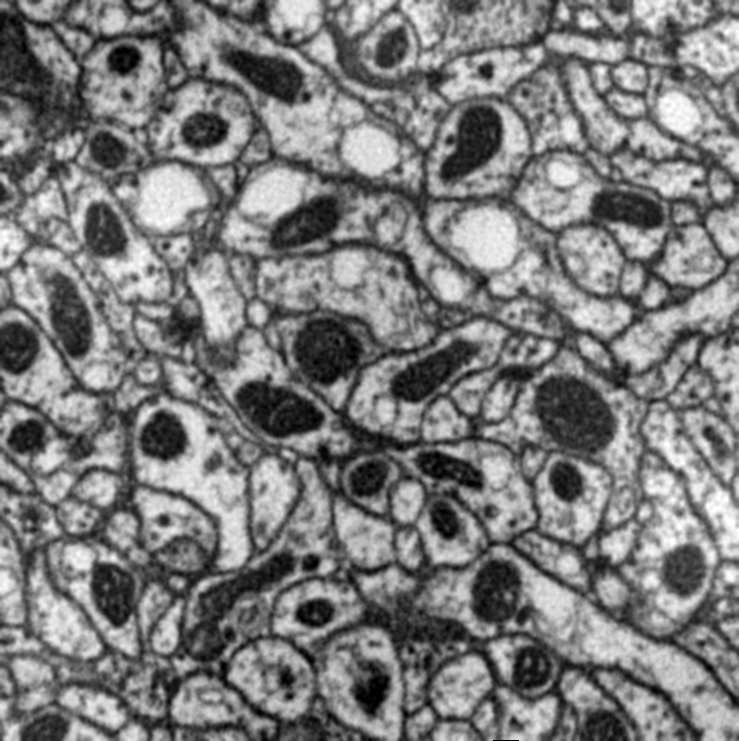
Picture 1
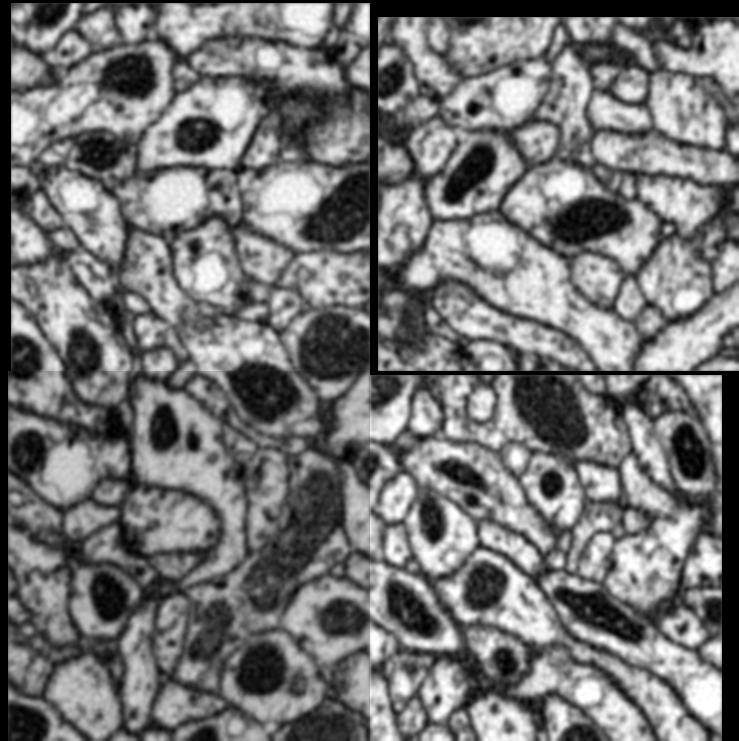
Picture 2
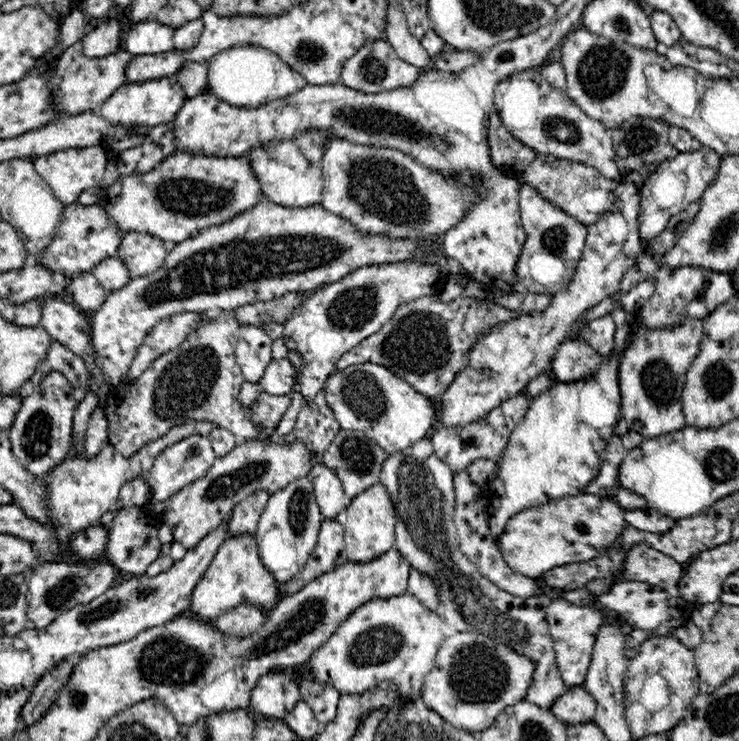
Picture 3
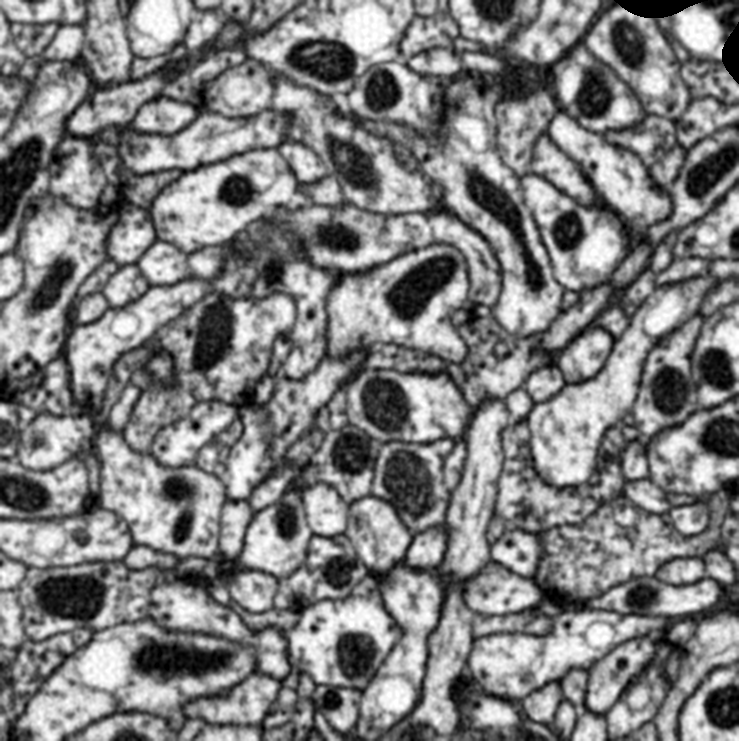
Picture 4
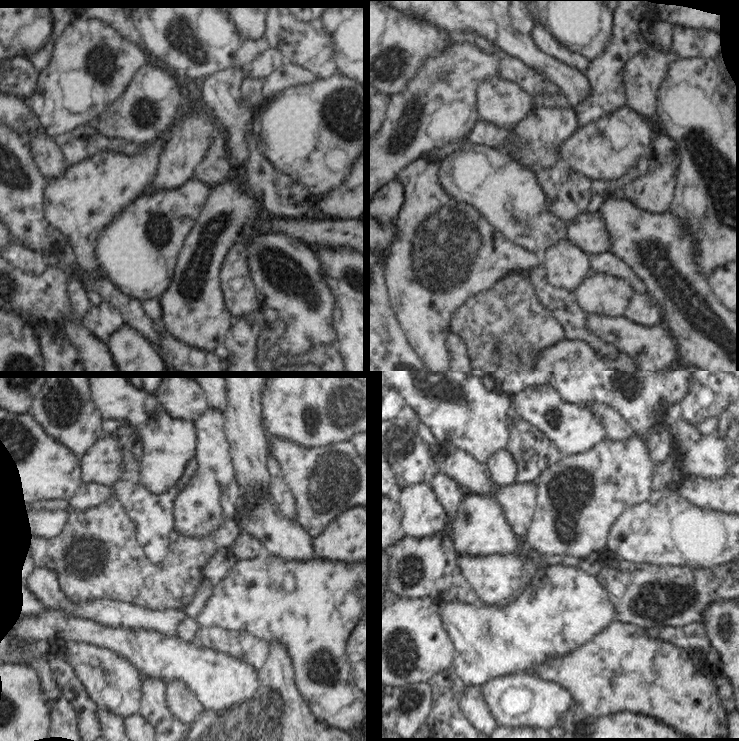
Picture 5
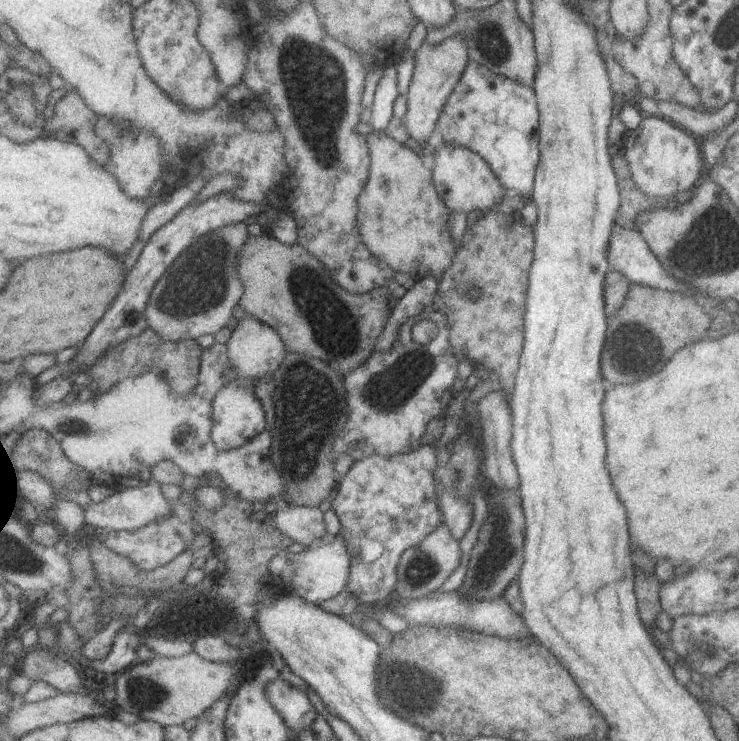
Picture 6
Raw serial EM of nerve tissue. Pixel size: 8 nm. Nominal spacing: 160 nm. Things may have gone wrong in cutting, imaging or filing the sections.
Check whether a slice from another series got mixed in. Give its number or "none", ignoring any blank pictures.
6

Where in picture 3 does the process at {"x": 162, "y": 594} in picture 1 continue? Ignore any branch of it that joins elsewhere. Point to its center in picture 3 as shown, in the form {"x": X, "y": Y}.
{"x": 604, "y": 680}

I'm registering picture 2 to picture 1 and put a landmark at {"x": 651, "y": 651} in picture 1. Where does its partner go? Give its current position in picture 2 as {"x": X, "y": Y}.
{"x": 625, "y": 668}

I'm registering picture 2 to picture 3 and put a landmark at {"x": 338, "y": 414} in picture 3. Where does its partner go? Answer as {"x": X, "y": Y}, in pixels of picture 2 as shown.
{"x": 386, "y": 421}

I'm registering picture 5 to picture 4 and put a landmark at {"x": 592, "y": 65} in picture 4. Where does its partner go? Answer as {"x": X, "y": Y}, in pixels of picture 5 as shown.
{"x": 139, "y": 72}

